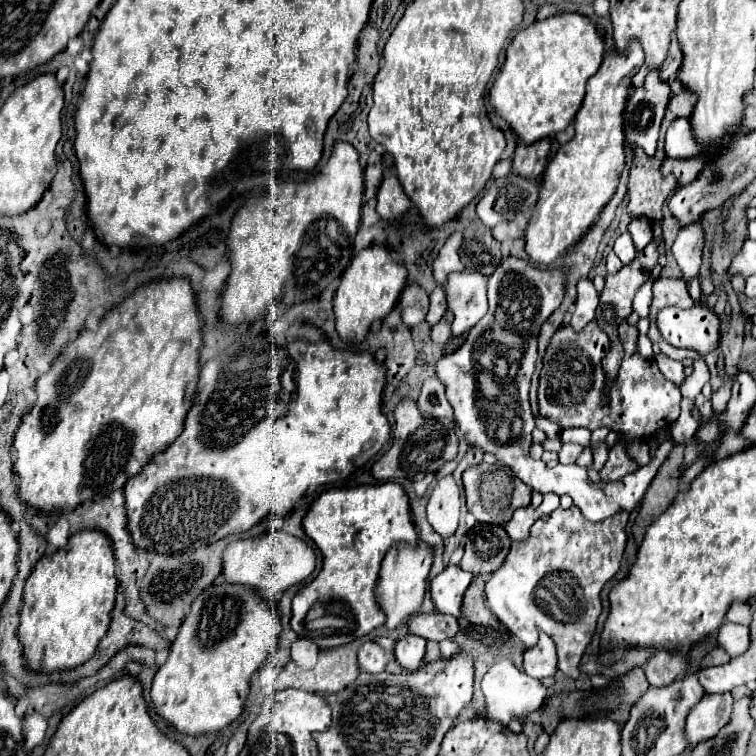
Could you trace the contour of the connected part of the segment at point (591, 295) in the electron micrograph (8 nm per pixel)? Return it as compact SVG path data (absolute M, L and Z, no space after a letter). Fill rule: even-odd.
M589 278L579 280L577 284L577 302L575 302L575 310L569 318L569 326L575 330L575 334L579 334L595 316L595 310L599 306L599 294L593 288L593 282Z

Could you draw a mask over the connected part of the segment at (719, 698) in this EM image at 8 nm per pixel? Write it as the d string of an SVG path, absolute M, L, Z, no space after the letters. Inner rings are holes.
M705 694L687 716L685 726L687 750L693 750L697 744L715 738L719 730L729 722L731 710L733 710L731 694Z

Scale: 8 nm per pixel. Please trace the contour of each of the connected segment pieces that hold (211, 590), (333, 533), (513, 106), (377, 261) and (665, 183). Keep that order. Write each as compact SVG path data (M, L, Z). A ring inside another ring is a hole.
M219 582L209 586L193 602L189 616L183 620L175 642L169 648L167 662L157 670L151 686L151 702L155 712L183 734L219 732L231 724L243 710L249 694L249 680L265 662L281 634L281 622L265 606L263 598L241 584Z
M385 482L377 486L327 490L309 508L303 530L319 546L323 568L293 598L293 632L299 638L313 640L319 650L331 650L361 640L383 626L385 618L377 614L377 604L373 602L375 572L381 568L381 560L391 546L417 542L409 498L403 488L395 482Z
M555 14L535 22L513 36L489 102L525 144L557 134L579 112L585 98L585 82L601 66L603 52L603 38L587 16Z
M371 244L369 248L357 252L351 260L351 266L343 272L341 284L335 292L333 310L337 318L337 332L343 342L361 342L373 324L373 320L385 318L401 296L401 290L407 282L407 270L403 264L397 264L383 244Z
M643 150L633 152L633 166L627 186L627 211L632 218L647 217L651 222L663 218L663 204L675 190L675 178L661 178L661 156L645 158Z

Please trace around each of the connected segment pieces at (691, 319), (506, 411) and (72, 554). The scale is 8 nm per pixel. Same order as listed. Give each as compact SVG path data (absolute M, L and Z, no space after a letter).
M693 306L689 310L663 308L657 314L657 328L663 340L677 348L695 350L705 356L719 340L719 318L709 308Z
M515 256L503 258L497 270L489 276L487 314L477 326L471 328L465 344L457 352L451 356L441 356L435 362L435 374L443 382L447 400L455 410L455 422L471 446L495 454L497 460L509 466L513 474L533 490L541 494L567 494L589 522L603 522L619 512L633 512L639 506L649 482L669 458L673 440L659 440L649 464L617 482L591 484L587 472L577 464L557 464L549 470L545 462L535 462L529 458L535 422L527 396L529 382L537 366L537 336L541 326L561 306L567 288L567 276L567 268L541 270Z
M89 528L75 532L69 536L65 548L43 556L35 564L23 590L17 636L23 644L27 666L47 674L77 668L87 662L107 632L117 584L113 546L101 530Z

